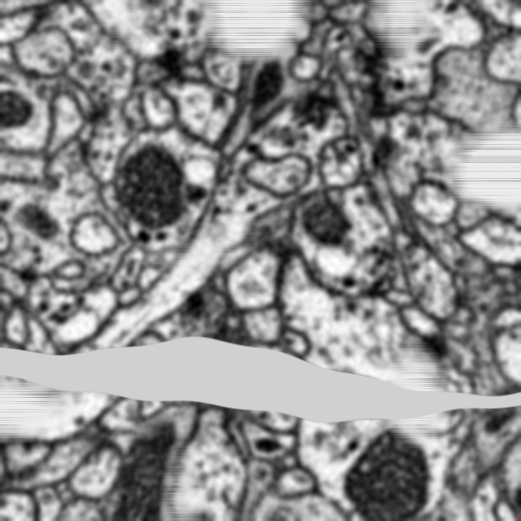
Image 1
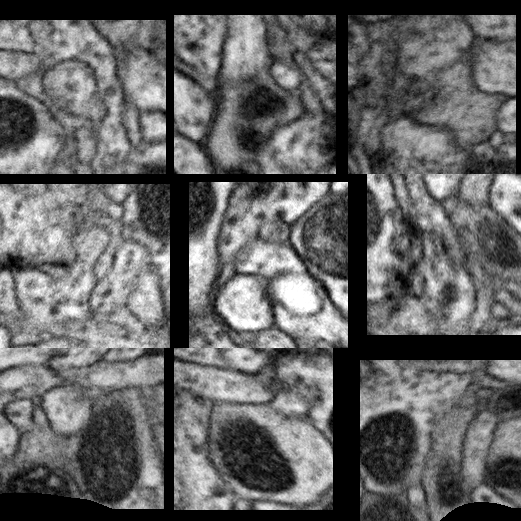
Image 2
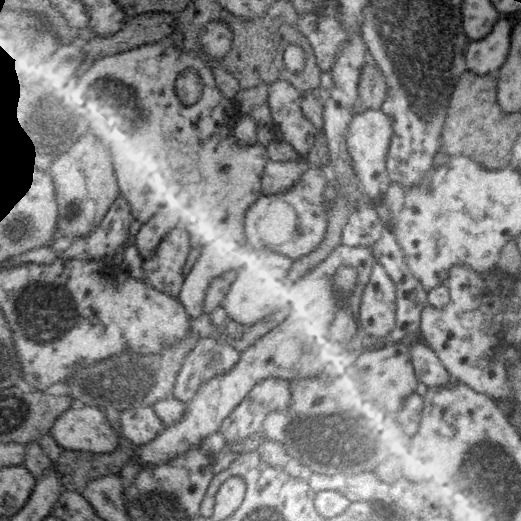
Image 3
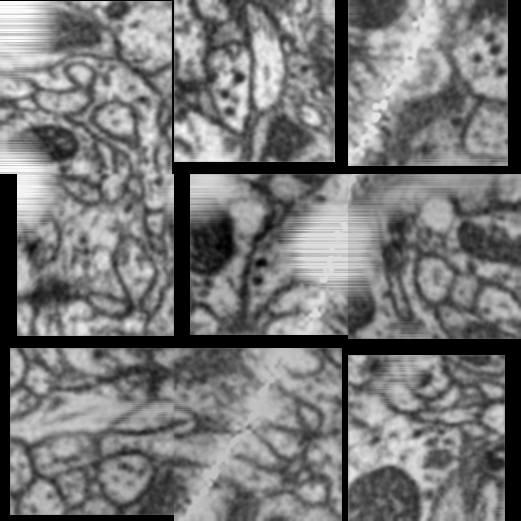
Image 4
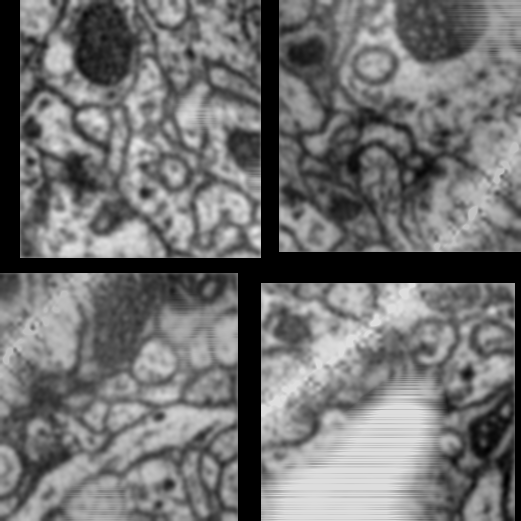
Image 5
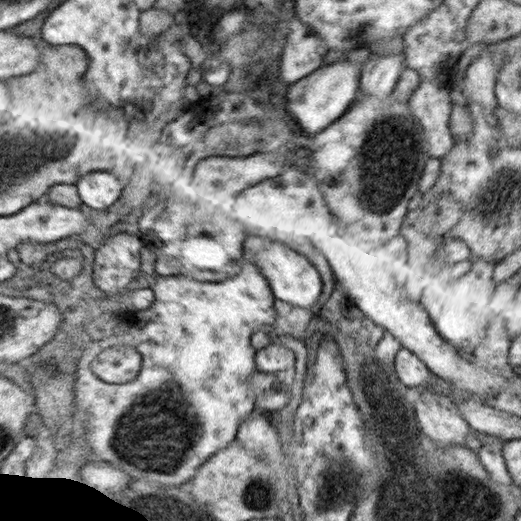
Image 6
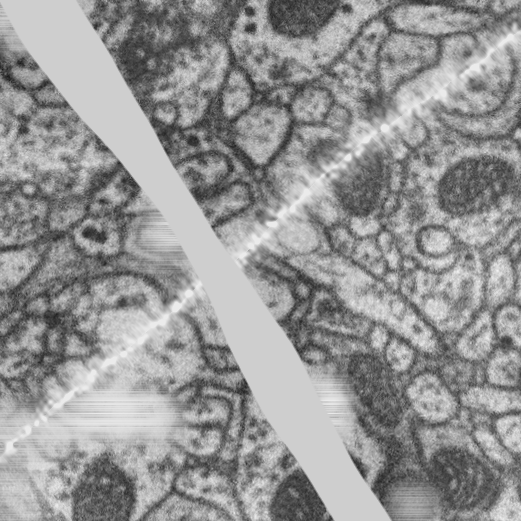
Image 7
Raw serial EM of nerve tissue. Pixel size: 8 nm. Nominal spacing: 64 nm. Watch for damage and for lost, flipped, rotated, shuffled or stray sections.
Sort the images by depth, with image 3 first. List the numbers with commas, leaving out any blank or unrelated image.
3, 7, 6, 1, 5, 4, 2

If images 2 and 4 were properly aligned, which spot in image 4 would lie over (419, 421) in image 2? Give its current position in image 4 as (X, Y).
(415, 478)

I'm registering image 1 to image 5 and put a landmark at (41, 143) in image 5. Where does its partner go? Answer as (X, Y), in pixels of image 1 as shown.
(207, 89)

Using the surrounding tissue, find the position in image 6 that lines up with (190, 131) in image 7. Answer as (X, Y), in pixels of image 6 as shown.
(238, 94)

